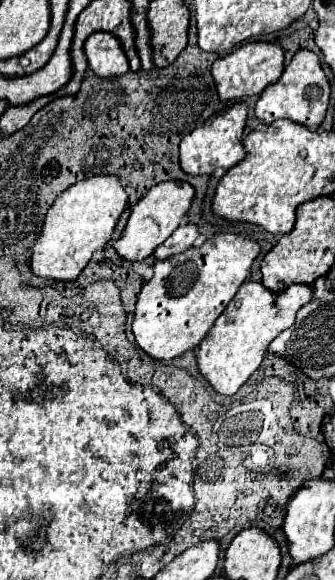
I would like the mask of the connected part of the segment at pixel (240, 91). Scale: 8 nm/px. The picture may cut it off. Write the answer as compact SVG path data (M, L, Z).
M252 41L238 47L226 57L218 57L212 65L212 77L222 101L238 101L248 95L262 93L266 85L274 83L284 71L284 51L274 41Z

